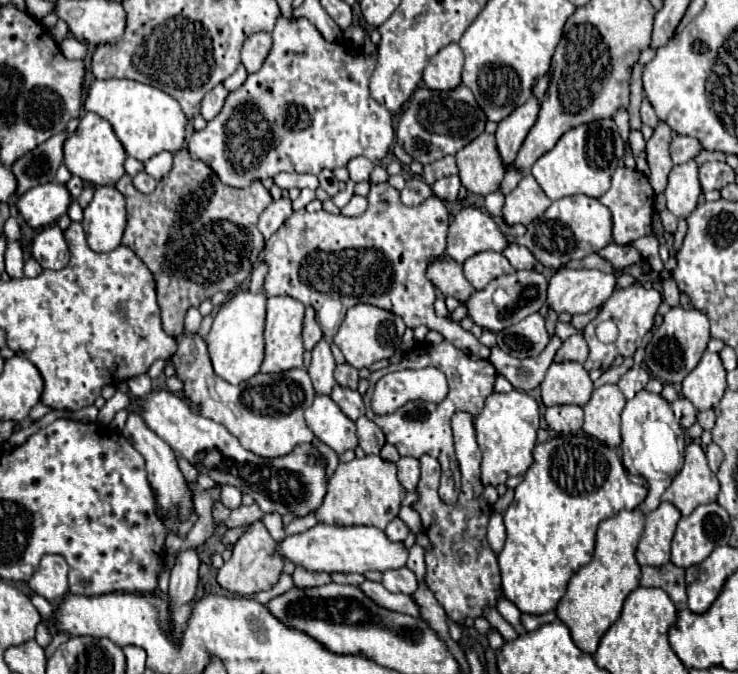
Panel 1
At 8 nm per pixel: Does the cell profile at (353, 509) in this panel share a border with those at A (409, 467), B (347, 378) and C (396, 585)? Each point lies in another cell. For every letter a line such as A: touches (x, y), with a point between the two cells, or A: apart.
A: touches (397, 479)
B: apart
C: apart

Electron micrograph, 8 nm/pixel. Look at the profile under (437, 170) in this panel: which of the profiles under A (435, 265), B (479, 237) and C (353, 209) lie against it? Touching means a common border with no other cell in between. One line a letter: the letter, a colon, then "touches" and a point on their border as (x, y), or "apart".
A: apart
B: apart
C: apart

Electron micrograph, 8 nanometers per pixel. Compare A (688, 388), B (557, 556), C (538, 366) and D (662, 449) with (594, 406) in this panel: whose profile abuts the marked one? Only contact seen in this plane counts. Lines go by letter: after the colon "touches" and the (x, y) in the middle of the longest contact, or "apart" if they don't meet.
A: apart
B: touches (599, 440)
C: apart
D: touches (620, 425)

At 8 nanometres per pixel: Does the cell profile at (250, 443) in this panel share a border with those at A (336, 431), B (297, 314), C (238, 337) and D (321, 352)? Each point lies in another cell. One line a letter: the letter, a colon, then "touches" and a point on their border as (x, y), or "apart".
A: touches (305, 418)
B: touches (281, 371)
C: touches (219, 375)
D: touches (311, 381)

